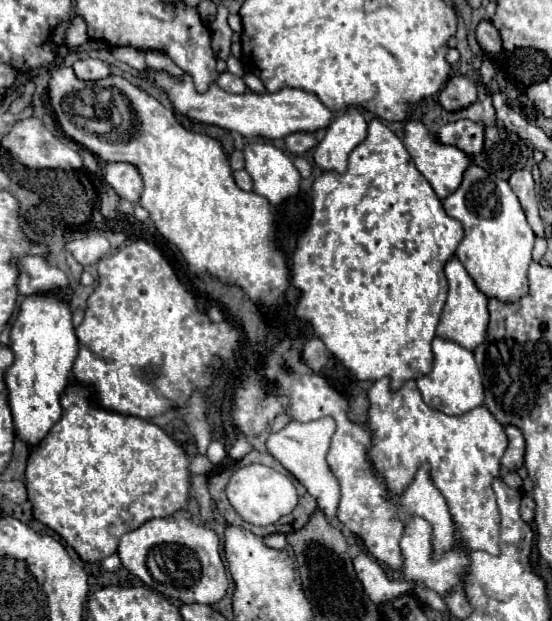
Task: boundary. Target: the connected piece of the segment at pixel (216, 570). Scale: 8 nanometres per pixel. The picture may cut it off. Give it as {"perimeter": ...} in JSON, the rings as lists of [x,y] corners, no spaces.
{"perimeter":[[[184,516],[154,518],[120,538],[118,556],[122,566],[148,588],[168,596],[174,602],[216,604],[228,590],[228,576],[220,558],[218,536]]]}

